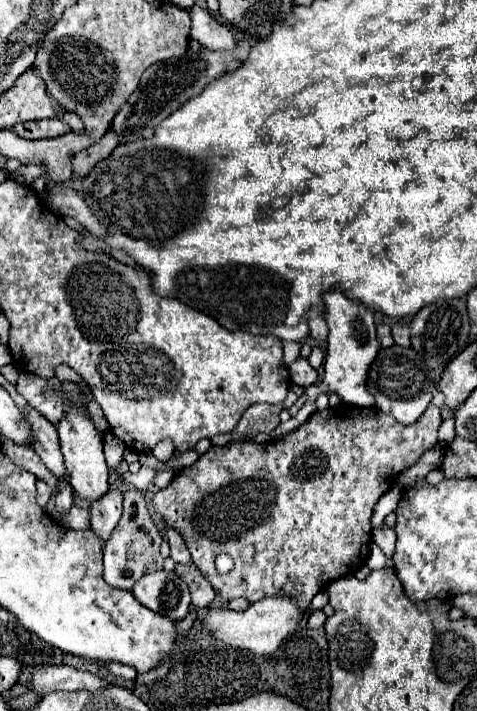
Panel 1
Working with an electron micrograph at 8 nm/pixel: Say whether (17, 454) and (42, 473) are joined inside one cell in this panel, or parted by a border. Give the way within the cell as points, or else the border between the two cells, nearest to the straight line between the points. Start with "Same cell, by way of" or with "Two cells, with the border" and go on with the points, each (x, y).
Same cell, by way of (28, 464)

